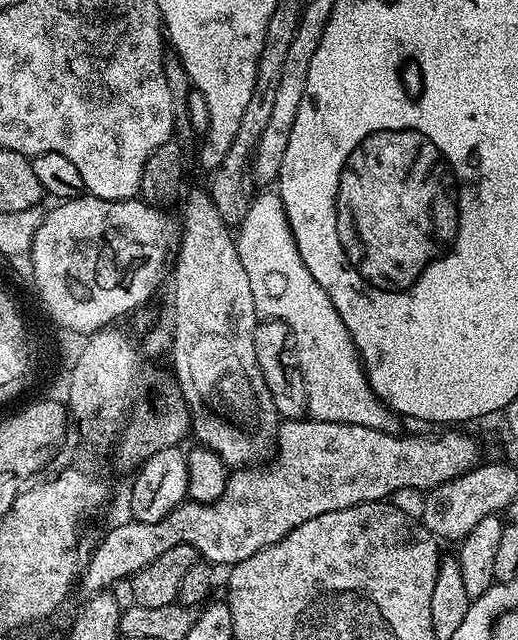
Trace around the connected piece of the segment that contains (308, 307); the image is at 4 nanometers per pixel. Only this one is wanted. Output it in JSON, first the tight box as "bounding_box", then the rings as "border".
{"bounding_box":[235,192,400,430],"border":[[[256,192],[252,196],[248,213],[238,226],[235,246],[241,267],[245,267],[245,275],[249,275],[253,303],[260,314],[283,321],[295,337],[295,350],[307,396],[306,412],[316,421],[398,430],[400,418],[371,389],[363,361],[345,323],[341,323],[341,315],[337,315],[329,295],[325,295],[325,287],[309,275],[309,267],[305,267],[301,251],[297,251],[278,192]]]}

